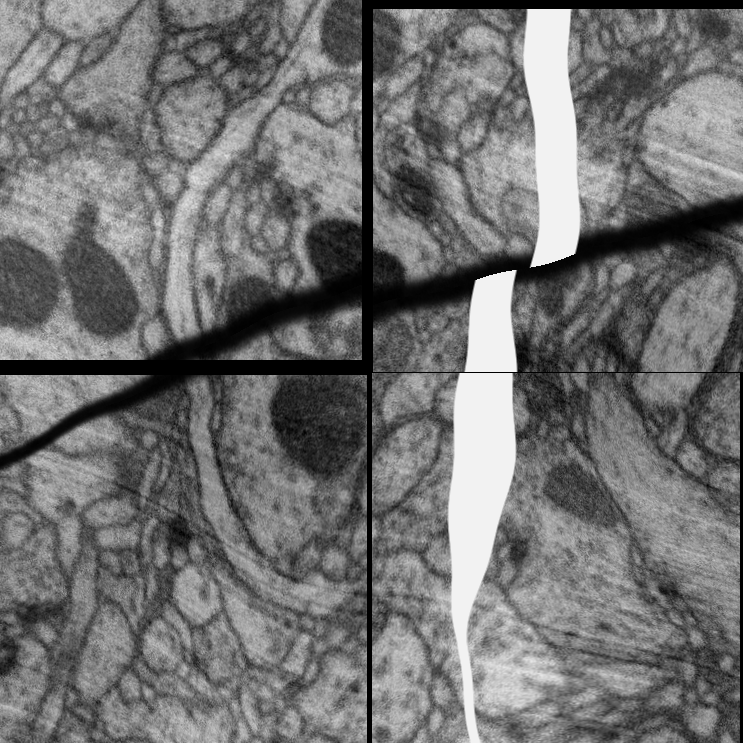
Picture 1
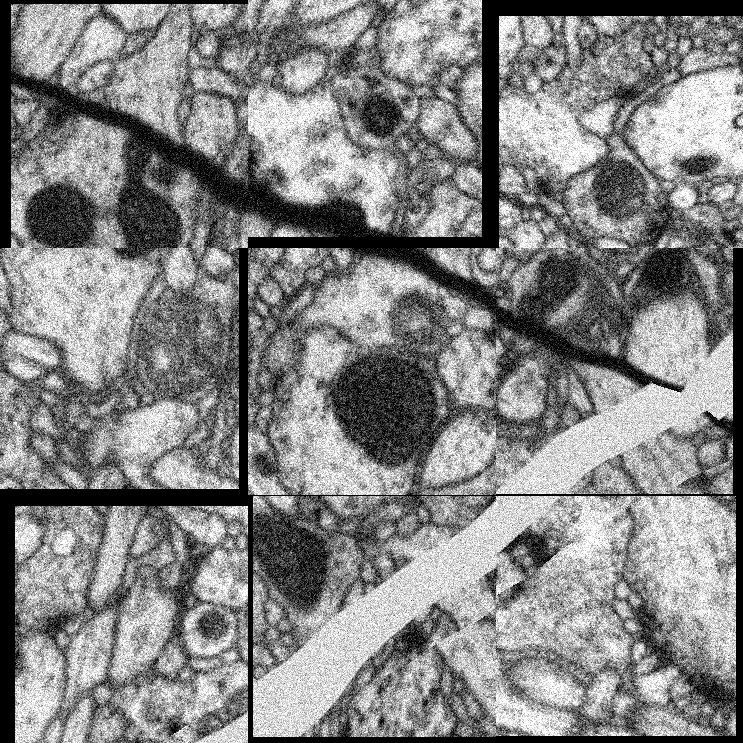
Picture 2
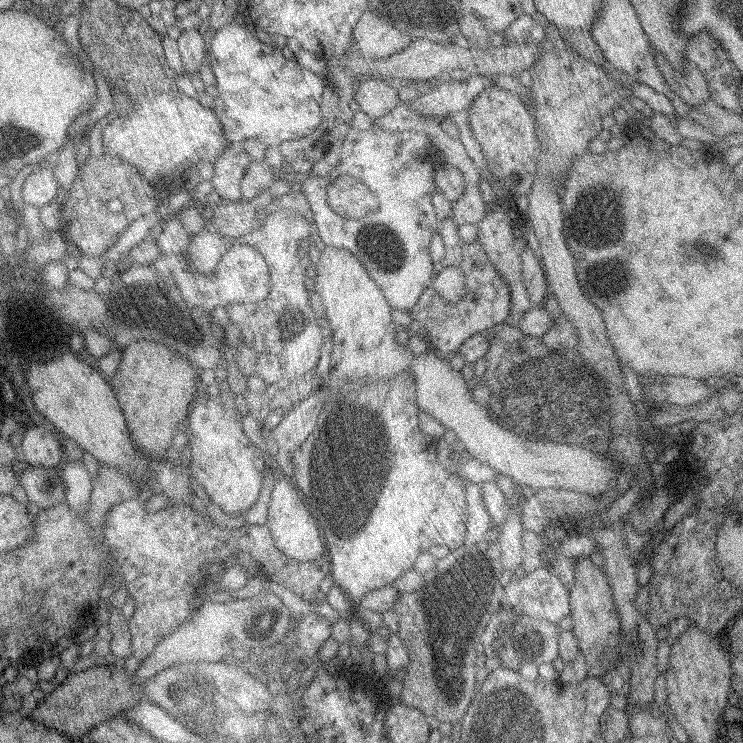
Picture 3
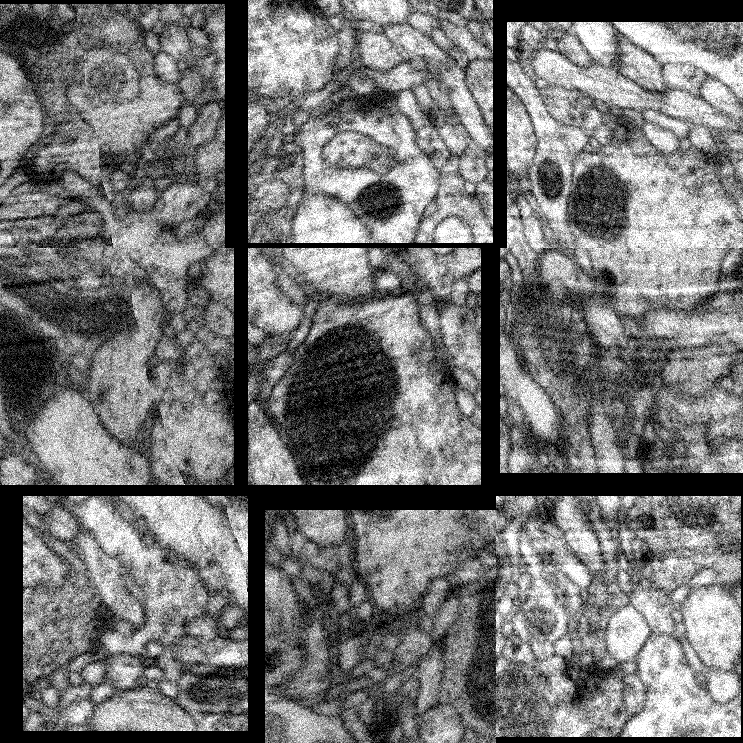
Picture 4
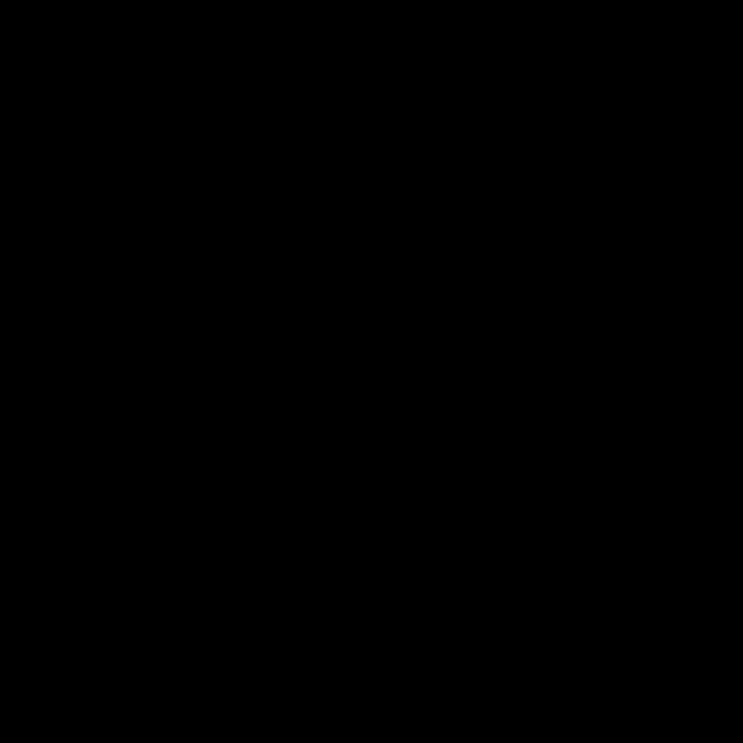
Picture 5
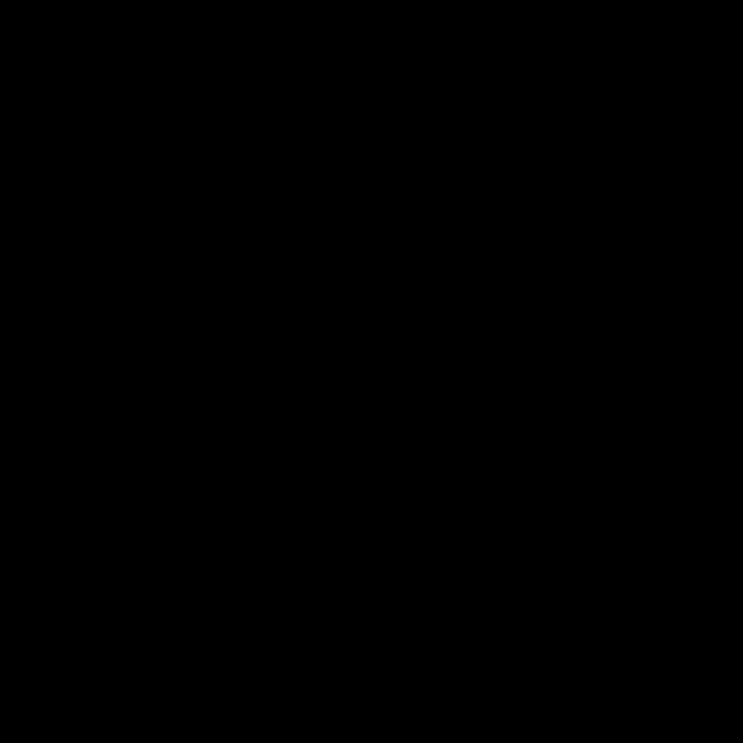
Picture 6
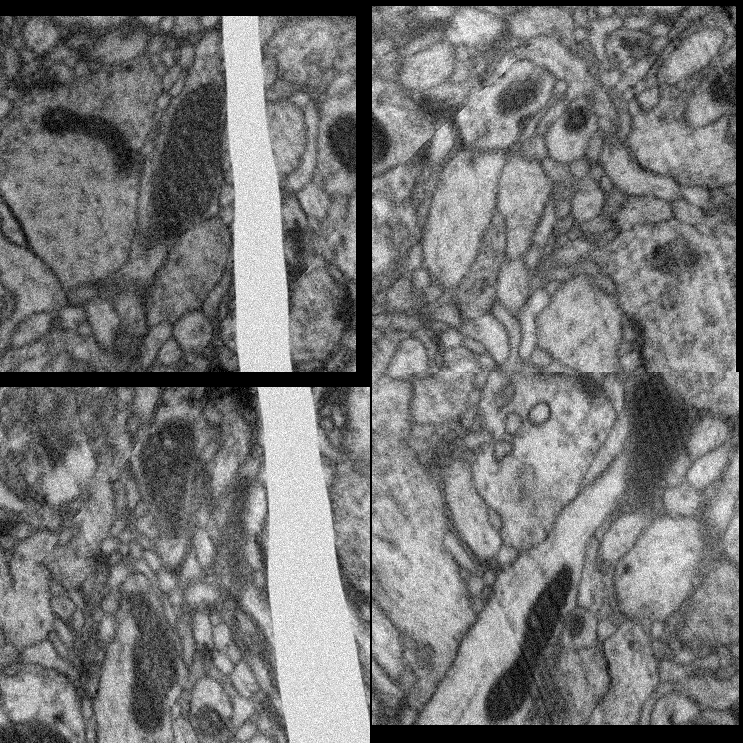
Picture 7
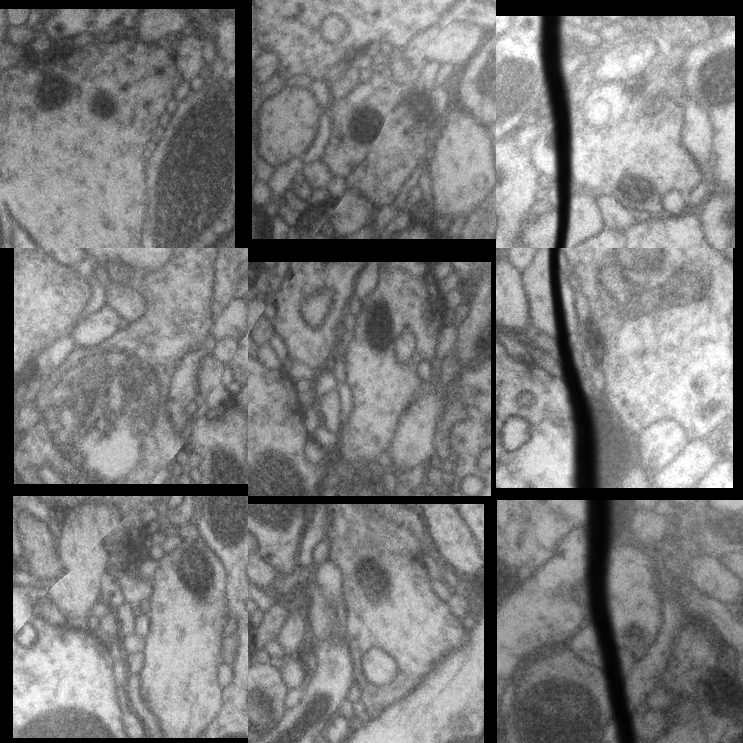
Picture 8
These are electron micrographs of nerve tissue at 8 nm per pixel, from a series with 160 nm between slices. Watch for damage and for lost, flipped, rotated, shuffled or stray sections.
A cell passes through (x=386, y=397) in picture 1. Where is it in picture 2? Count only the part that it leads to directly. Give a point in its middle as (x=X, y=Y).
(x=468, y=363)

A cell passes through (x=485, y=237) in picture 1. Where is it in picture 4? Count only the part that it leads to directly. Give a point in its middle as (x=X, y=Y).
(x=211, y=157)

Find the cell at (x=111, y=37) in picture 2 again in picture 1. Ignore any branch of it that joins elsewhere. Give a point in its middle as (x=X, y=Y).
(x=28, y=68)

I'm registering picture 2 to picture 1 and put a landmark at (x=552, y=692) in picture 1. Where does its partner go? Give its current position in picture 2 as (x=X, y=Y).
(x=513, y=705)

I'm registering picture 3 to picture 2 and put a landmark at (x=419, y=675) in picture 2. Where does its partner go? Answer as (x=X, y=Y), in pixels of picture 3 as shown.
(x=327, y=685)

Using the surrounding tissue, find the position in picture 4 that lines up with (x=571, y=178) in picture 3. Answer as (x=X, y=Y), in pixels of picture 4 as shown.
(x=571, y=174)

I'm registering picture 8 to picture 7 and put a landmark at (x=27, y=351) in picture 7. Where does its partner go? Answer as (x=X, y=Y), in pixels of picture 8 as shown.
(x=75, y=352)

